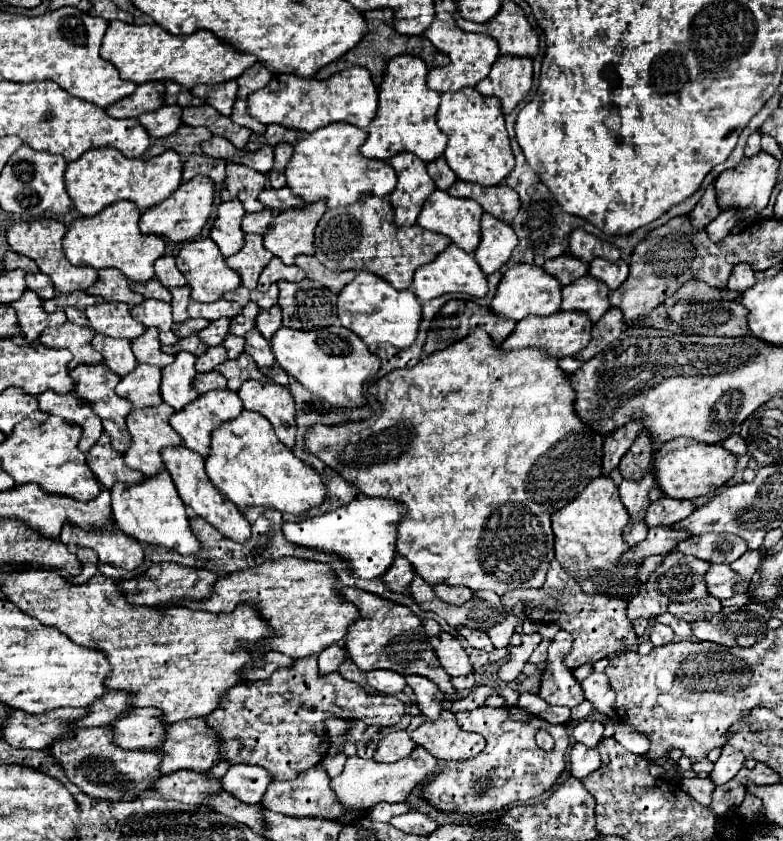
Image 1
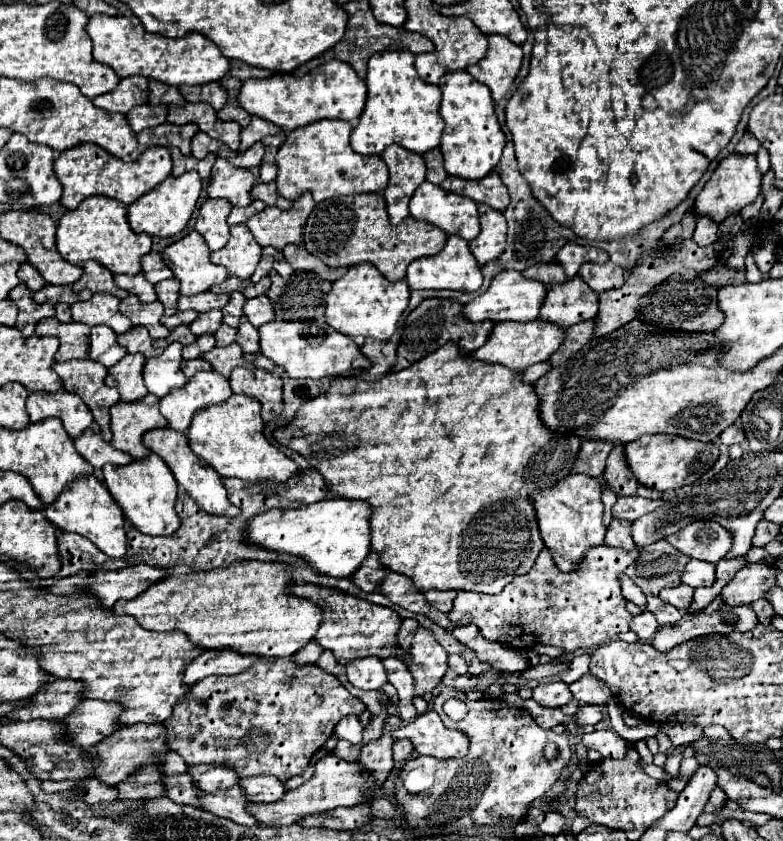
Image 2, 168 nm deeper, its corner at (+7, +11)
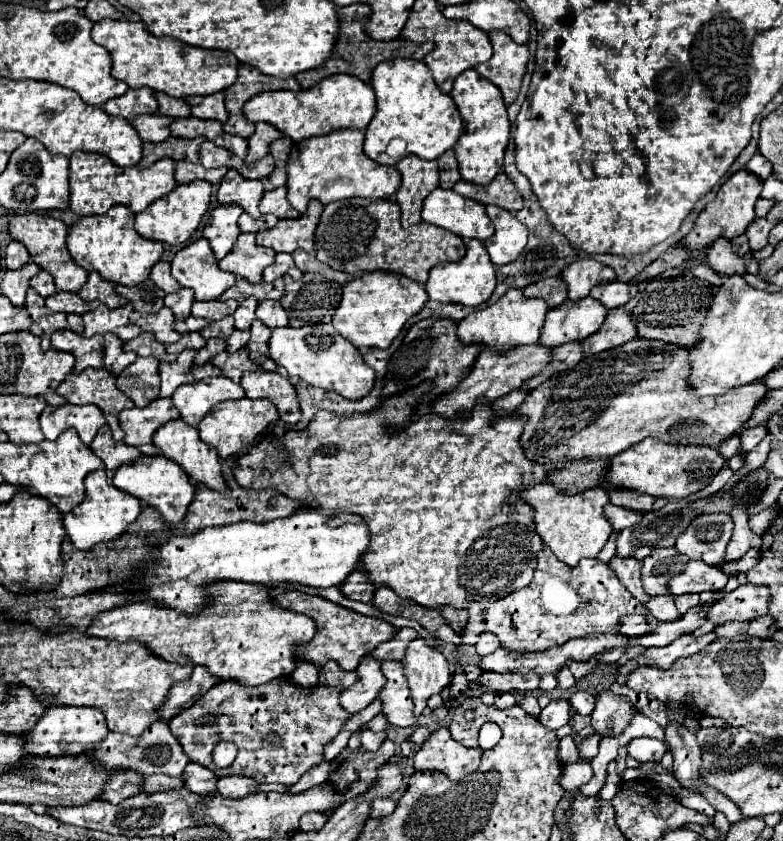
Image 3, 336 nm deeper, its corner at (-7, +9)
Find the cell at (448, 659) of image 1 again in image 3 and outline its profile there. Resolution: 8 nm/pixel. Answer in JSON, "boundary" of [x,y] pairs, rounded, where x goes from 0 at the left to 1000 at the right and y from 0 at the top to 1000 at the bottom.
{"boundary":[[[533,759],[520,768],[515,792],[527,832],[527,849],[535,851],[545,839],[545,830],[566,823],[573,816],[573,787],[561,773],[545,768],[543,761]]]}

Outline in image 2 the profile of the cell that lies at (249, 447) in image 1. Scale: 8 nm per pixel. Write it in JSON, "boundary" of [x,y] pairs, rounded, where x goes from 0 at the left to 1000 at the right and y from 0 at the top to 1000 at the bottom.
{"boundary":[[[298,468],[282,480],[269,480],[257,485],[241,509],[241,530],[244,535],[262,547],[275,561],[285,568],[305,568],[310,573],[354,573],[364,576],[372,568],[382,566],[379,552],[351,533],[336,514],[333,480],[318,471]]]}

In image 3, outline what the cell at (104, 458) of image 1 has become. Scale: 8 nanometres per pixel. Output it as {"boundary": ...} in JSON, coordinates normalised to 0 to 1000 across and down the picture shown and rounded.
{"boundary":[[[137,504],[124,514],[121,523],[116,526],[116,535],[121,542],[126,542],[134,549],[134,559],[137,559],[137,568],[142,571],[147,559],[160,552],[160,549],[170,549],[180,542],[180,537],[175,533],[167,533],[160,526],[147,526],[142,521],[142,511],[137,509]]]}

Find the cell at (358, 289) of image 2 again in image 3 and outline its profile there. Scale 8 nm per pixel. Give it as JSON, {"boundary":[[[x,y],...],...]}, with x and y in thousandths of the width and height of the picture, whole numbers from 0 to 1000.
{"boundary":[[[474,323],[438,340],[438,354],[425,373],[425,390],[453,414],[497,414],[515,385],[545,359],[543,340],[504,323]]]}

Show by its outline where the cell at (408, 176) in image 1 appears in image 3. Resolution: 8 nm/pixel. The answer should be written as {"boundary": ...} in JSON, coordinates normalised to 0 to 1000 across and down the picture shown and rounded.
{"boundary":[[[530,183],[512,188],[504,200],[512,205],[512,224],[504,231],[512,245],[512,266],[525,271],[538,264],[540,238],[561,221],[561,202],[556,190],[540,190]]]}

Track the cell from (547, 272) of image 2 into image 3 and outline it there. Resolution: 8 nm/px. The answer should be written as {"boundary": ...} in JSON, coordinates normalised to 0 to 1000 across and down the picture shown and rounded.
{"boundary":[[[704,331],[704,333],[691,333],[688,338],[678,338],[673,345],[668,345],[668,352],[693,354],[701,366],[709,366],[724,357],[724,342],[719,342],[719,333]]]}

